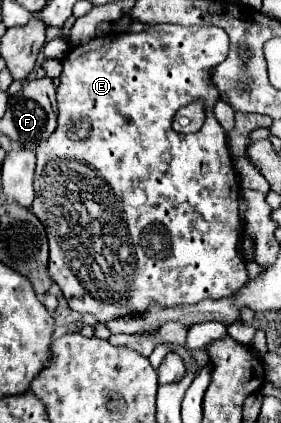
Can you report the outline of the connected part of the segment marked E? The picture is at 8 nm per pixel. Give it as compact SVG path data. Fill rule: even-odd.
M154 24L140 34L108 34L92 38L90 42L72 48L64 58L64 70L60 74L58 86L58 128L56 132L44 140L36 148L36 178L34 190L36 200L32 204L32 212L46 226L48 242L50 242L50 276L60 286L64 298L70 308L80 314L94 314L98 320L108 322L112 318L120 318L132 312L144 312L152 300L162 306L174 304L196 304L204 298L224 298L242 288L248 282L246 260L238 250L242 222L238 214L238 197L240 186L232 168L232 158L228 152L228 140L224 128L214 118L214 104L218 100L218 90L210 84L210 72L216 64L220 64L228 56L228 36L222 28L216 26L176 26L176 24ZM190 102L204 102L206 122L194 134L178 134L172 130L172 118Z

